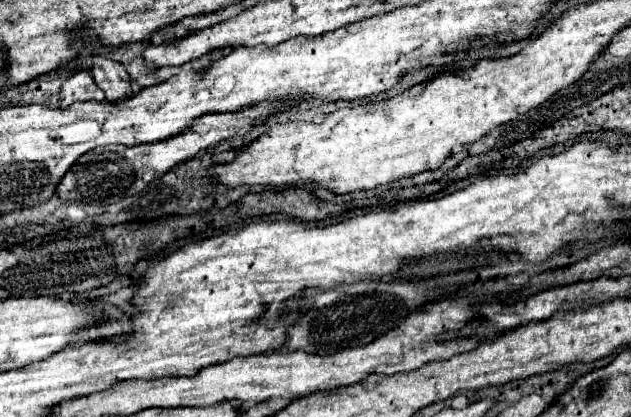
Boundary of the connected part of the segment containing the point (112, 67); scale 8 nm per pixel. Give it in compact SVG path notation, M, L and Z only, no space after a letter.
M93 56L91 66L95 84L105 92L105 100L123 100L131 96L129 74L121 62L113 62L103 56Z

